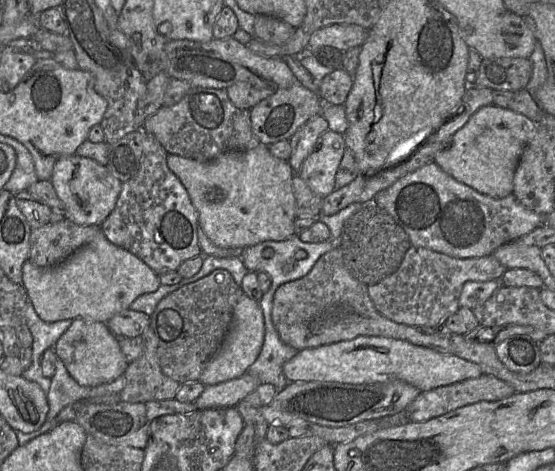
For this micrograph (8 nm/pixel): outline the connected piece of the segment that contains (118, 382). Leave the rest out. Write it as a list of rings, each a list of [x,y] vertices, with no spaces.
[[[58,357],[55,366],[55,373],[51,378],[50,389],[47,393],[49,411],[44,423],[55,419],[62,409],[76,401],[119,394],[126,384],[123,374],[111,382],[98,386],[81,386],[69,374],[64,363]]]

